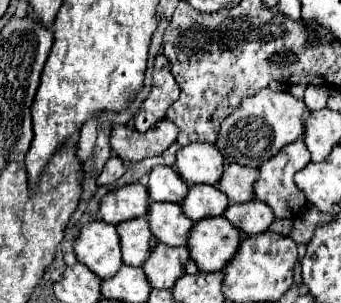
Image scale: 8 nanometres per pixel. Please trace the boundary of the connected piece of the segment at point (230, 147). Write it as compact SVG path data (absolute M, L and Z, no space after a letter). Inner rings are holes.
M262 89L256 95L246 97L240 103L240 107L220 123L218 139L214 145L222 153L224 161L228 163L234 161L246 167L258 167L258 163L264 163L264 159L276 155L280 147L304 135L304 113L306 113L304 101L294 99L286 91Z

